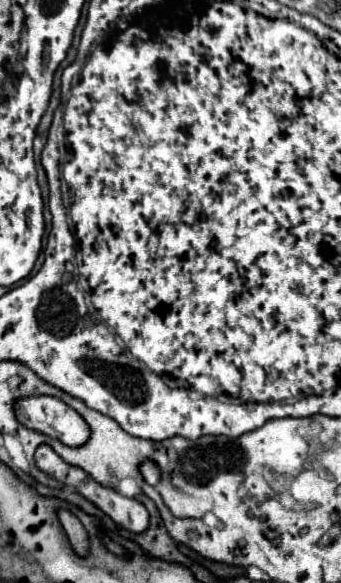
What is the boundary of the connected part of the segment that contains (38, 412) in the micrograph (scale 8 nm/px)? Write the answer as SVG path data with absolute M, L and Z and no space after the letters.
M30 396L16 402L16 418L46 436L58 438L68 446L80 446L90 430L82 416L54 396Z

